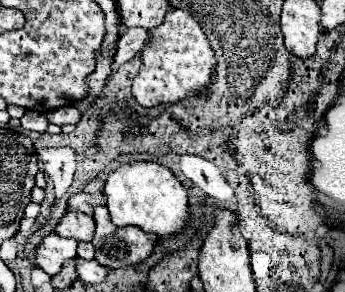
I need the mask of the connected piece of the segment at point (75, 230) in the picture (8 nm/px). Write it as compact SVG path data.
M69 210L61 220L59 224L55 226L55 234L57 236L65 236L65 238L75 238L75 240L85 240L89 242L91 236L93 236L93 230L95 230L95 222L93 222L93 216L87 216L83 212L73 212Z

